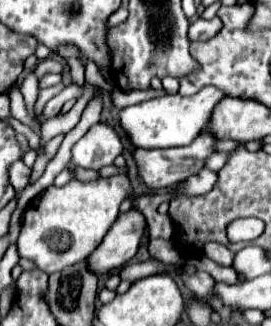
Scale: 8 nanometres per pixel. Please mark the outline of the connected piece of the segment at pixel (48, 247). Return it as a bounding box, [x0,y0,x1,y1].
[18,175,132,273]

